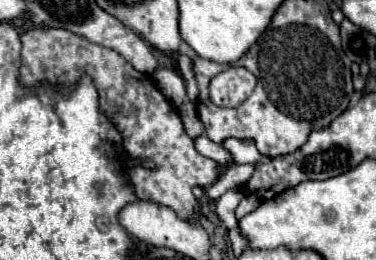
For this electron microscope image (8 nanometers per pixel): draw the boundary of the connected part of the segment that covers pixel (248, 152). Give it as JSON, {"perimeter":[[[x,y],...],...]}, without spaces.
{"perimeter":[[[229,137],[221,143],[233,157],[233,163],[241,165],[241,163],[257,163],[261,161],[261,153],[257,151],[257,147],[253,145],[253,141],[237,141],[237,137]]]}

